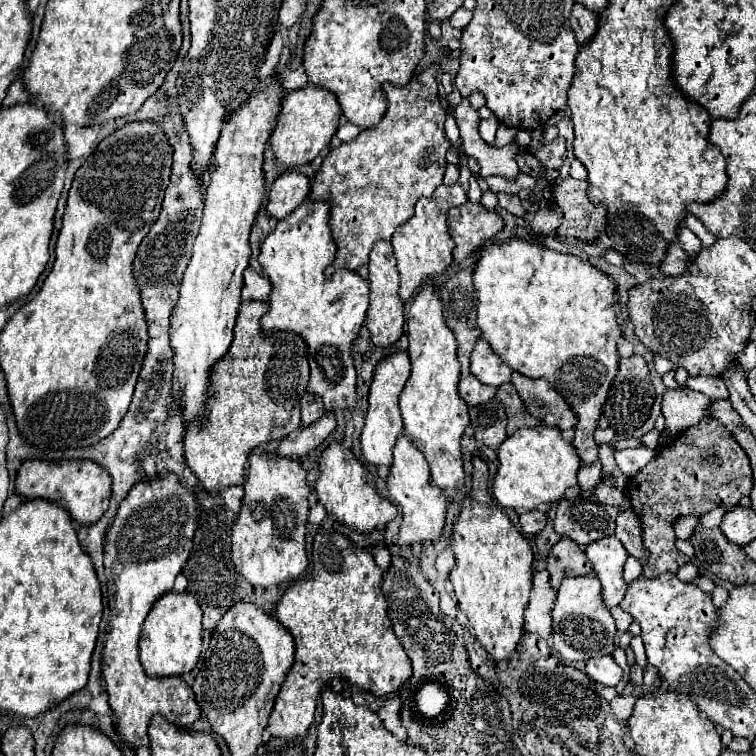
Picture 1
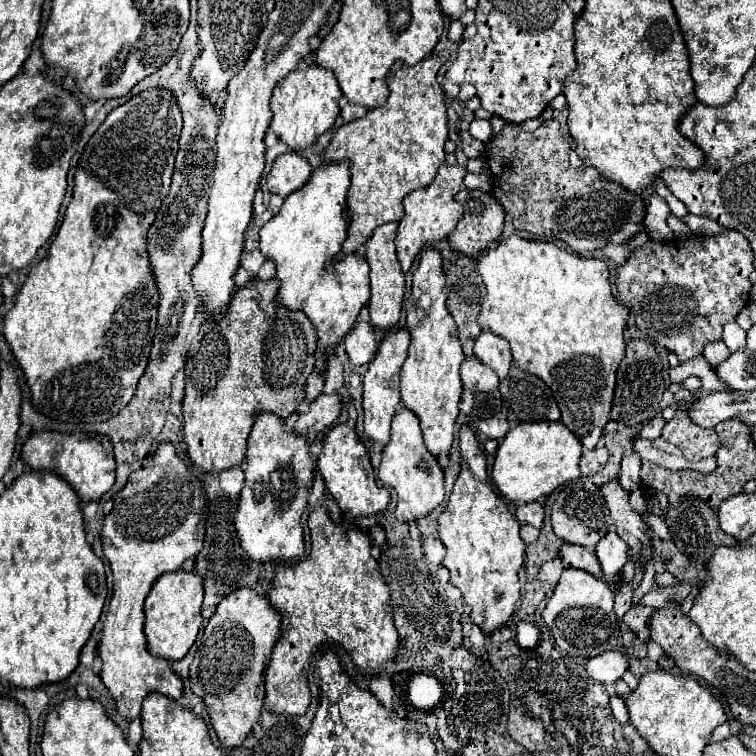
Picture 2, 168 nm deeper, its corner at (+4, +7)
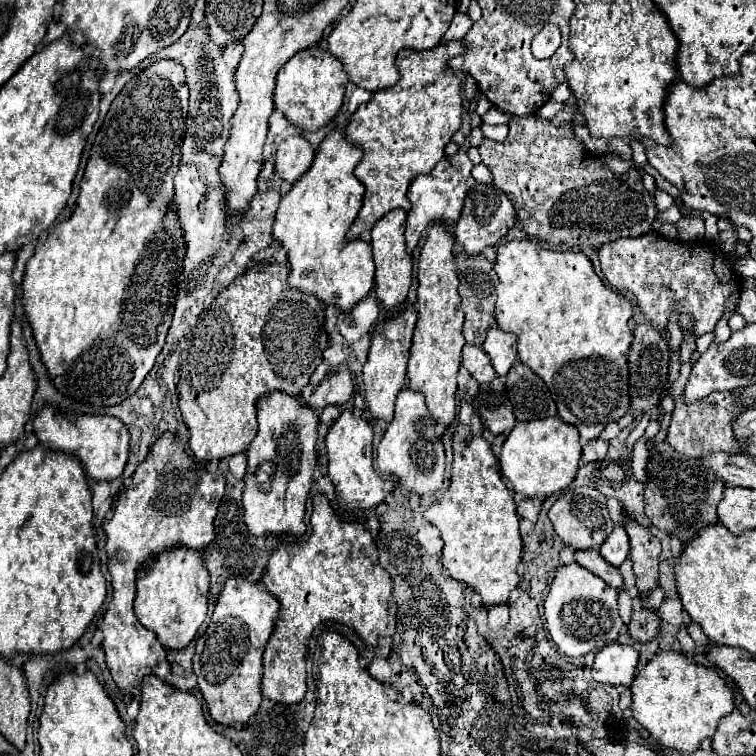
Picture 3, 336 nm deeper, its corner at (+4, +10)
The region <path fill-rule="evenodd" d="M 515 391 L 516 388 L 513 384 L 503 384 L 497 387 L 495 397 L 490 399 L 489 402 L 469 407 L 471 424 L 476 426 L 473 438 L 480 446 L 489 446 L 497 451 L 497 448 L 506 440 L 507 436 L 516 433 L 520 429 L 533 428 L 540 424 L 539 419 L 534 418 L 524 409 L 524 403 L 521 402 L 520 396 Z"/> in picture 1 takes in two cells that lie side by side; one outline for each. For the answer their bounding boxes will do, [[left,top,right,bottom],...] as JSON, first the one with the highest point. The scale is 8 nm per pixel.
[[495,384,539,436],[469,397,507,451]]

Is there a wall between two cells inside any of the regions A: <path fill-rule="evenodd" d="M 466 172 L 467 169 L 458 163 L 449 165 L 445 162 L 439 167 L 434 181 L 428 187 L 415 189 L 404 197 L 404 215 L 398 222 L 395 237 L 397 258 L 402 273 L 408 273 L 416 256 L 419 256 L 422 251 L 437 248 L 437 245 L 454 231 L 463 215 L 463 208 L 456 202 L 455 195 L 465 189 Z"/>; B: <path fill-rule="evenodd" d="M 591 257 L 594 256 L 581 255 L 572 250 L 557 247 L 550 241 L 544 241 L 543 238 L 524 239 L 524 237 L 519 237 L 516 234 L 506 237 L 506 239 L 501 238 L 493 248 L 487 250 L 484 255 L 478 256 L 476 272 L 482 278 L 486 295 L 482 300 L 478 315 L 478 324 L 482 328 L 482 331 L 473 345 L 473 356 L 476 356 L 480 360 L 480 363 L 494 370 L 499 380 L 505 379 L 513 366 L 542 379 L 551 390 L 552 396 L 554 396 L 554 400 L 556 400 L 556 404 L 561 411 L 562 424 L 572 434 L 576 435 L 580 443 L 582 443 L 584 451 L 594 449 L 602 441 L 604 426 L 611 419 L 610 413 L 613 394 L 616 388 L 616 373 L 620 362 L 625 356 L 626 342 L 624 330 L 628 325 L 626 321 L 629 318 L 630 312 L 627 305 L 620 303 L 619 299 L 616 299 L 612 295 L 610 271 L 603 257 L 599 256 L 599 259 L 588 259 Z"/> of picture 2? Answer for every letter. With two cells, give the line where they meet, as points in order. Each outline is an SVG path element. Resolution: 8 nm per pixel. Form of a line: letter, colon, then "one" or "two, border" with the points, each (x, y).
A: one
B: two, border (482, 331), (490, 330), (501, 336), (508, 343), (513, 365)

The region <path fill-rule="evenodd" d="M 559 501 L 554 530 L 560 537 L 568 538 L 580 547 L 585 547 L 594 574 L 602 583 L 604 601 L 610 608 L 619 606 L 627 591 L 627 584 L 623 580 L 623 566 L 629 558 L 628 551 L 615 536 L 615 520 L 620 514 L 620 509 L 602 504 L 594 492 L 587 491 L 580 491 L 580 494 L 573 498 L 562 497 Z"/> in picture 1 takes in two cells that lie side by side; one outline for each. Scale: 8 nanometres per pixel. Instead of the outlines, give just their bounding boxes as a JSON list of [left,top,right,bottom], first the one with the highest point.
[[554,491,620,547],[585,535,629,608]]

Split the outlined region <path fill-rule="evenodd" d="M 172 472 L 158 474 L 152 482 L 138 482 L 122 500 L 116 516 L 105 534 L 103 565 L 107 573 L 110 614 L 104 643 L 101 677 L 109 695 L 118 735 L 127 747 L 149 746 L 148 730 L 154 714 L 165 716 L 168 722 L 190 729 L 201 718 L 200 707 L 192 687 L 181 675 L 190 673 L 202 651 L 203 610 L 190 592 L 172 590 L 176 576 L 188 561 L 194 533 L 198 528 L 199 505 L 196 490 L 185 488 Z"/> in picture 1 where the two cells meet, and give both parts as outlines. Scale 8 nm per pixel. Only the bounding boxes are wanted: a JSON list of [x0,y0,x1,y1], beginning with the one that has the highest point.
[[101,472,201,749],[139,591,203,676]]

